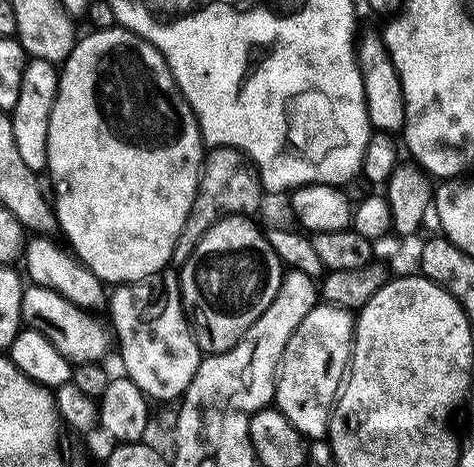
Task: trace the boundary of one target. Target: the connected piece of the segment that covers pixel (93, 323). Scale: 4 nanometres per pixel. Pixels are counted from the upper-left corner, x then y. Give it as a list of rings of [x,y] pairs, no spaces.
[[[29,284],[22,295],[22,321],[27,328],[36,329],[54,347],[58,347],[67,361],[71,361],[73,366],[84,365],[88,362],[103,362],[103,357],[107,355],[108,348],[113,348],[114,337],[109,326],[104,325],[96,318],[95,312],[83,309],[80,305],[75,305],[70,299],[63,297],[58,291],[47,289],[41,285]]]

